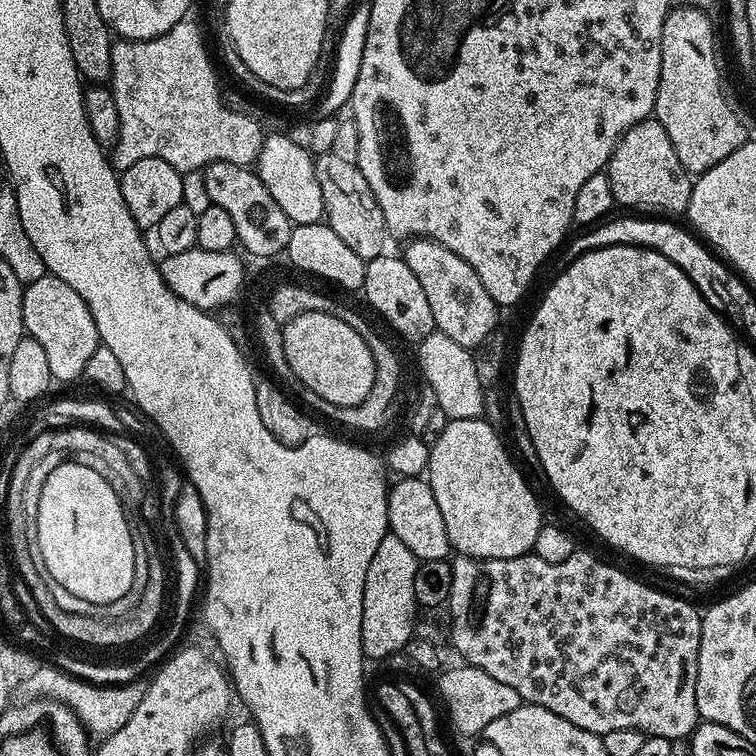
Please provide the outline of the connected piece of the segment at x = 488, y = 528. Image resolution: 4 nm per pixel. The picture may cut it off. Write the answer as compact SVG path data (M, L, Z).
M484 418L449 419L446 430L442 430L442 434L428 450L426 479L434 494L434 502L438 502L438 510L442 510L442 522L446 522L449 545L459 555L468 556L472 560L518 558L529 555L542 523L540 504L536 501L531 486L524 481L523 474L516 469L515 462L508 457L499 435L501 433L489 426Z

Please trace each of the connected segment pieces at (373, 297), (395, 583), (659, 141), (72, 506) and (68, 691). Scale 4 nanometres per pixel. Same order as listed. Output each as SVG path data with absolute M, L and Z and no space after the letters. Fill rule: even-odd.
M385 254L365 263L362 295L384 315L385 322L404 340L419 342L436 331L434 314L430 314L430 302L426 302L422 282L414 278L410 266L406 266L399 255Z
M389 534L378 542L378 550L374 550L374 558L370 558L370 570L366 570L366 586L362 590L362 650L369 661L382 662L387 655L404 652L409 640L413 639L413 624L418 619L414 594L417 567L416 556L402 538Z
M655 118L638 122L618 141L612 157L608 159L606 175L612 184L616 204L625 204L628 207L625 209L647 210L652 214L684 214L688 211L693 177L684 169L682 162L678 162L678 154L674 154L674 146L670 146L666 130L662 130Z
M91 463L60 464L49 471L45 484L41 487L38 501L38 538L36 546L44 569L56 583L63 586L67 595L93 606L112 604L122 598L137 583L134 546L132 545L133 529L128 529L128 520L124 517L124 504L119 494L108 485L107 478Z
M48 666L40 667L38 674L24 683L23 691L32 692L28 694L35 694L40 698L47 697L49 700L65 704L67 708L72 709L75 719L93 737L107 738L114 735L118 730L122 730L122 726L126 726L130 714L134 714L134 710L138 710L138 702L142 702L144 697L145 685L140 682L101 686L99 683L85 682L83 679L73 678L56 668L55 670L48 668Z

